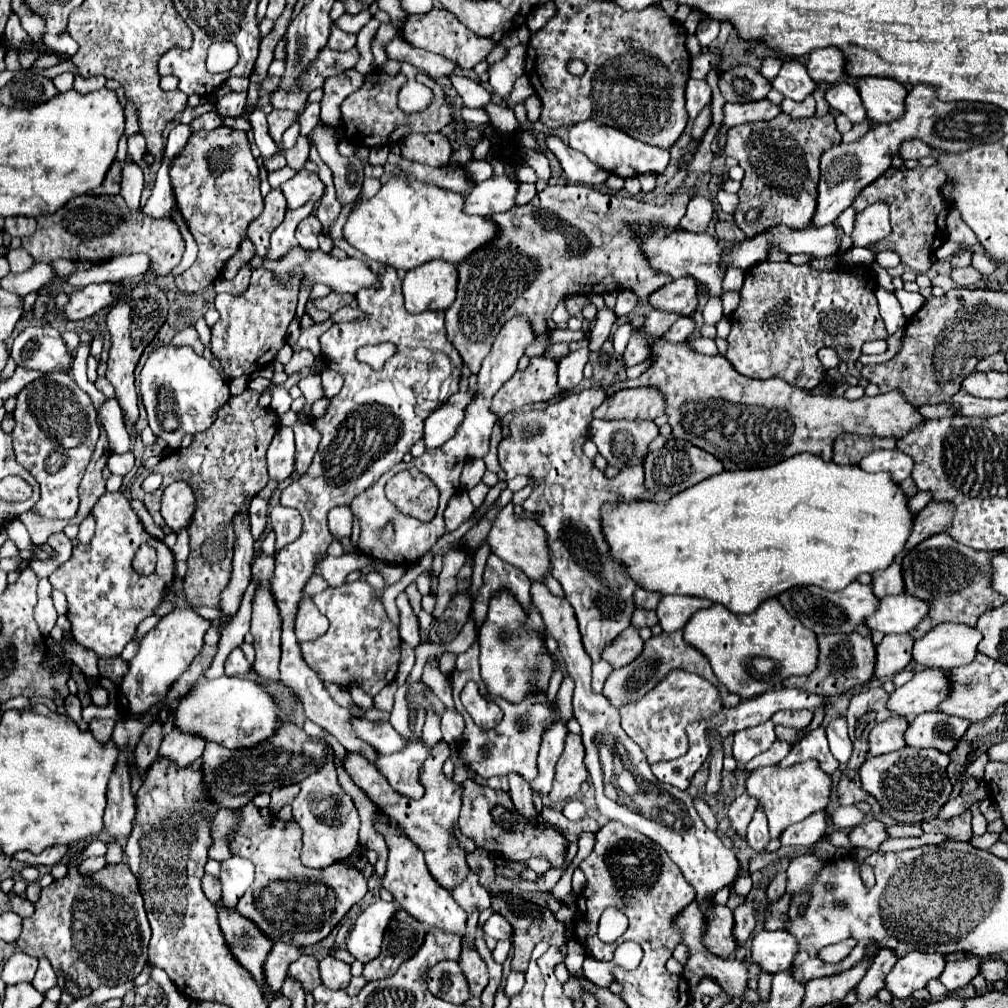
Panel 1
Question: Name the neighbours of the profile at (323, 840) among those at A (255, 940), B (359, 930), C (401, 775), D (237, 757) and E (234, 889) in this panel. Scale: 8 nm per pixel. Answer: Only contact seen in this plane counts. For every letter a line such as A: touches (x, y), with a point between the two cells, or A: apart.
A: apart
B: apart
C: apart
D: touches (319, 766)
E: apart

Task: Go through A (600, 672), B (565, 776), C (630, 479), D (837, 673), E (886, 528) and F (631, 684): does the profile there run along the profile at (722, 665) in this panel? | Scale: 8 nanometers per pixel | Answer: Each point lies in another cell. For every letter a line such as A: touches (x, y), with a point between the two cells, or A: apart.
A: apart
B: apart
C: apart
D: touches (816, 665)
E: touches (744, 613)
F: touches (710, 667)

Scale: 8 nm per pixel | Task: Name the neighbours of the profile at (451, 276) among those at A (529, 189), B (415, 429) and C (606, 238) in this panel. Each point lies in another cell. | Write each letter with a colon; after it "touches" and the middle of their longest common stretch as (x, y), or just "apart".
A: apart
B: touches (411, 312)
C: touches (456, 290)

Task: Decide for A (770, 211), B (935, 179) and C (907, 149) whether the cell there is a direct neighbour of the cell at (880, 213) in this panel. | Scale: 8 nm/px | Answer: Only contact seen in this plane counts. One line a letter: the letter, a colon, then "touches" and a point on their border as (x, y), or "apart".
A: apart
B: touches (889, 219)
C: apart

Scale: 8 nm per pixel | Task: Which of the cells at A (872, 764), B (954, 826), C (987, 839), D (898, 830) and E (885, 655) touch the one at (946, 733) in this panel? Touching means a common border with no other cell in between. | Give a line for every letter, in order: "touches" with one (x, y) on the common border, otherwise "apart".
A: touches (928, 747)
B: apart
C: apart
D: apart
E: apart

